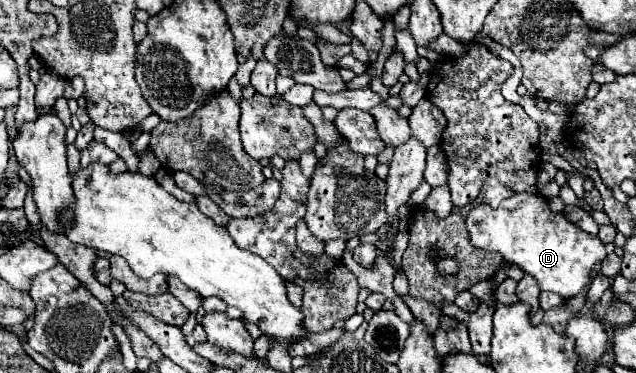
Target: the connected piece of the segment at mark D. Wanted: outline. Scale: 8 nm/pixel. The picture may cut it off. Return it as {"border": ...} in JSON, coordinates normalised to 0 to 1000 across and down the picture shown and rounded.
{"border":[[[811,515],[789,536],[777,563],[767,547],[752,547],[733,574],[739,654],[761,676],[783,676],[792,702],[818,713],[840,740],[849,777],[874,783],[884,799],[903,799],[928,751],[928,724],[953,692],[950,654],[940,633],[928,633],[881,568],[868,568],[862,542],[846,515]]]}

